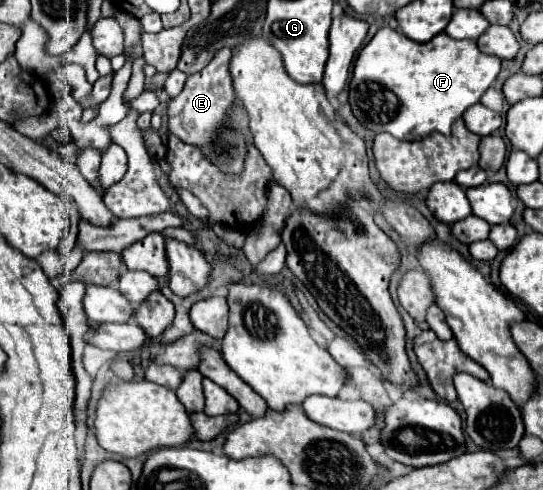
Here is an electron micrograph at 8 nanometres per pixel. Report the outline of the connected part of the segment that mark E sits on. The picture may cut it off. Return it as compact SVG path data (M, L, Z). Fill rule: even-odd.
M224 47L216 53L216 57L198 73L190 75L184 89L178 97L170 99L168 103L168 129L170 133L180 137L180 129L186 135L188 143L198 145L204 155L214 161L222 171L226 173L240 173L244 167L246 157L246 143L244 137L236 131L226 131L224 119L228 109L234 103L234 89L232 89L232 77L230 77L230 57L232 51ZM184 123L184 127L182 127Z

